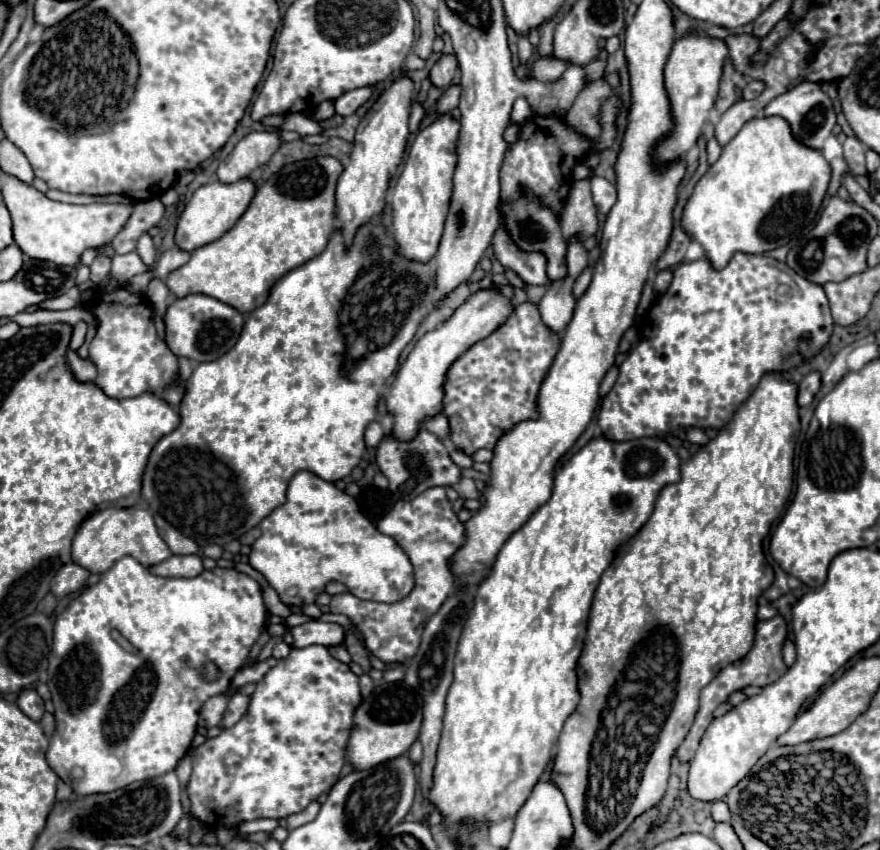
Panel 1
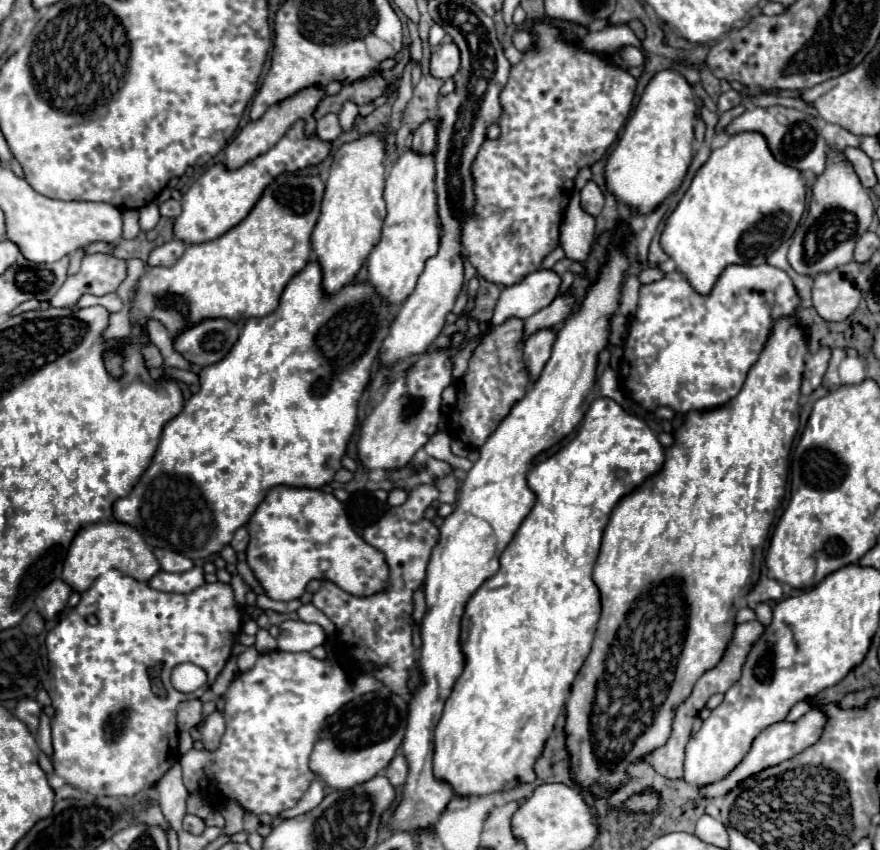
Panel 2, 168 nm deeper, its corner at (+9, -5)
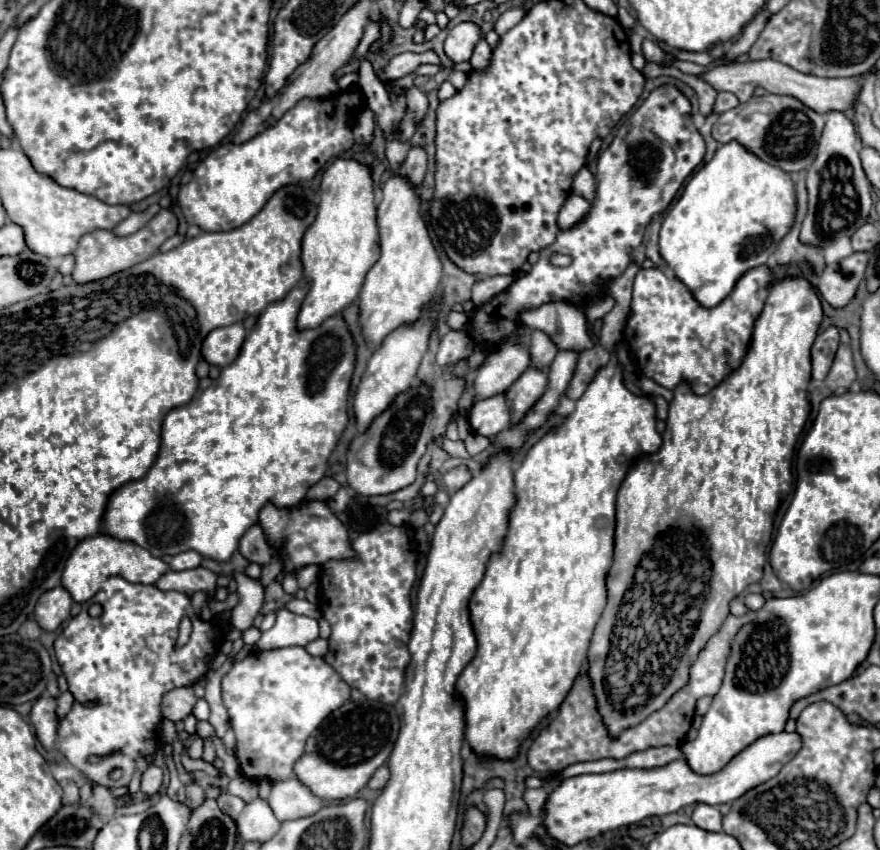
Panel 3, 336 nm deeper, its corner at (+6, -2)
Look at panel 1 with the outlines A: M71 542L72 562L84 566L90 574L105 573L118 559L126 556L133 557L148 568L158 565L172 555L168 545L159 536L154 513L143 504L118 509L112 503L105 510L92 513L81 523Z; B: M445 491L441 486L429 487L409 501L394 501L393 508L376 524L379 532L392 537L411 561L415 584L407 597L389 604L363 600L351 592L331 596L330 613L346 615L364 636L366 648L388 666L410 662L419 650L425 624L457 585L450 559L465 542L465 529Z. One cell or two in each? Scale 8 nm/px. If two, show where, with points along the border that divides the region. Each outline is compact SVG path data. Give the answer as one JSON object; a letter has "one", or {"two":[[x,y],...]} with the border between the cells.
{"A":"one","B":"one"}

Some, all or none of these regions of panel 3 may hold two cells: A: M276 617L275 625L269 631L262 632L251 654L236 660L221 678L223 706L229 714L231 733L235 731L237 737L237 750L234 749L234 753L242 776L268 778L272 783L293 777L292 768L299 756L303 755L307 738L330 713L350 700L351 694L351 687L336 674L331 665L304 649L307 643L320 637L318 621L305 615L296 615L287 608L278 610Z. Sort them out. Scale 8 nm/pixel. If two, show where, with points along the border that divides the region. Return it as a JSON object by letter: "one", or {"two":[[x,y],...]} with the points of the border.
{"A":{"two":[[304,647],[291,645],[254,650]]}}

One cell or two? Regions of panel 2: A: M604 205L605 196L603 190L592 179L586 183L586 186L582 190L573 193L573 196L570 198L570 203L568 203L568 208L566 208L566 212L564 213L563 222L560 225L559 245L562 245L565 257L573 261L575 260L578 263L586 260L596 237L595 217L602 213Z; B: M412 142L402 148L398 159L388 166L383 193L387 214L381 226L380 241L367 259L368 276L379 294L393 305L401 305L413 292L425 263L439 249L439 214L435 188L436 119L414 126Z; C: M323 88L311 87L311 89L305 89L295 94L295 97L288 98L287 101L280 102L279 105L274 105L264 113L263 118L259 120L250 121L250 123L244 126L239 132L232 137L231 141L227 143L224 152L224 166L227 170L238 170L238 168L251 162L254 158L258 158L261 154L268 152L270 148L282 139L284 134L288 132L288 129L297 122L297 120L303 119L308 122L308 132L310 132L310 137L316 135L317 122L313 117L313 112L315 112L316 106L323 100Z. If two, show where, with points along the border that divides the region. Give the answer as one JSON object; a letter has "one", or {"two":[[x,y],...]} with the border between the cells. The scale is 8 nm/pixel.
{"A":{"two":[[579,192],[579,205],[594,217]]},"B":{"two":[[408,145],[421,153],[433,152]]},"C":"one"}

